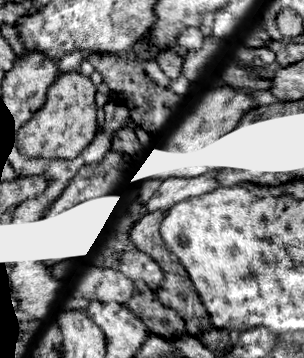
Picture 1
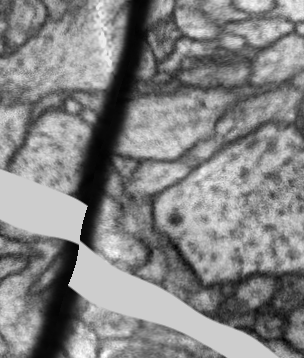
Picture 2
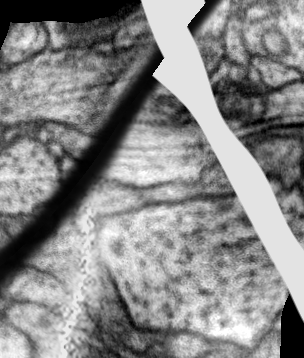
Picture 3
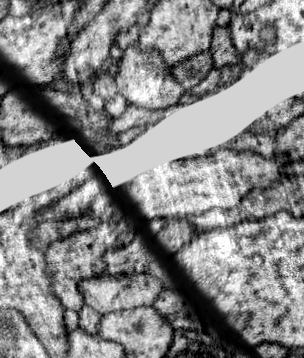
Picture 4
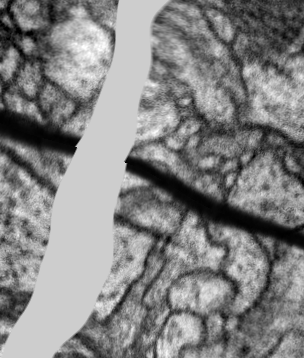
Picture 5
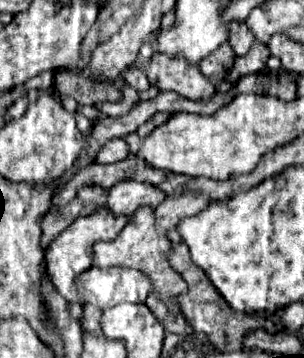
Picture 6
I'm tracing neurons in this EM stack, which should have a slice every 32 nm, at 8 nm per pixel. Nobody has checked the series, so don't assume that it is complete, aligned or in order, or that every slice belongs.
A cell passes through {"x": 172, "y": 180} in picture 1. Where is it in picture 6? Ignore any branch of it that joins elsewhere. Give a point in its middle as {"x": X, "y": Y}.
{"x": 167, "y": 217}

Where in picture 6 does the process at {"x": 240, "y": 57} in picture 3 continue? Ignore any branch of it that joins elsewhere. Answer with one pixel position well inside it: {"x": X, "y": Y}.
{"x": 240, "y": 40}

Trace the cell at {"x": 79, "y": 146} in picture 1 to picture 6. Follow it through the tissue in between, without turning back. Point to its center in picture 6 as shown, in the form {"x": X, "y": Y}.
{"x": 36, "y": 152}

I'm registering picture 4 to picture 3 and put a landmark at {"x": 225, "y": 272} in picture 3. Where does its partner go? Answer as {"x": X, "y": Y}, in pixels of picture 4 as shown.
{"x": 288, "y": 281}

